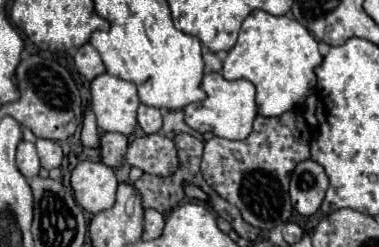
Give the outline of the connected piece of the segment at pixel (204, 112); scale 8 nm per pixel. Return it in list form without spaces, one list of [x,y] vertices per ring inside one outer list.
[[[209,72],[203,76],[201,88],[207,92],[207,100],[199,104],[189,104],[185,112],[185,122],[197,132],[213,132],[227,140],[245,140],[251,134],[253,120],[257,116],[255,106],[255,86],[249,80],[225,80],[219,72]]]

